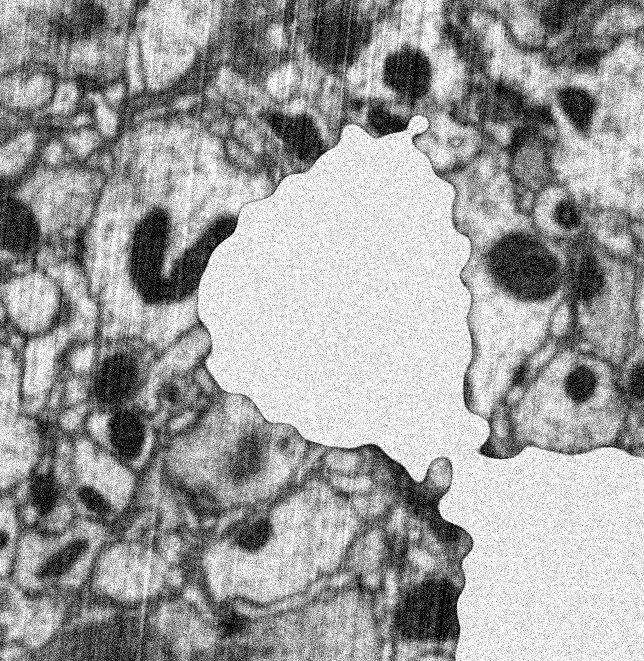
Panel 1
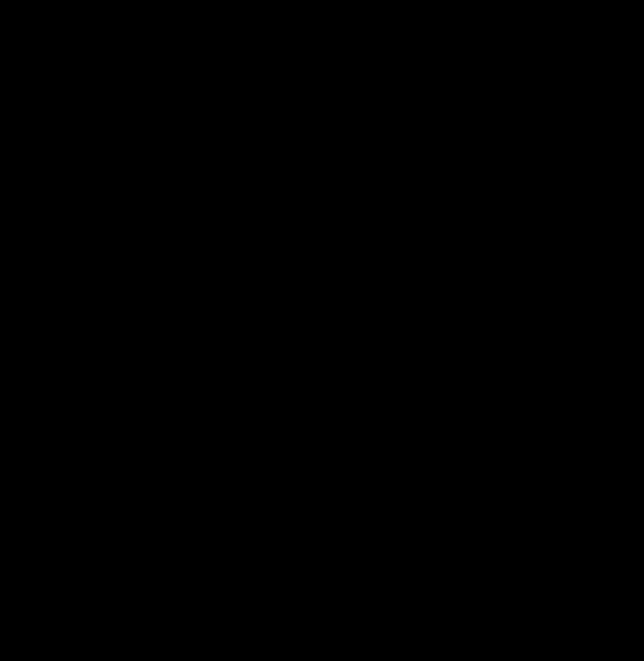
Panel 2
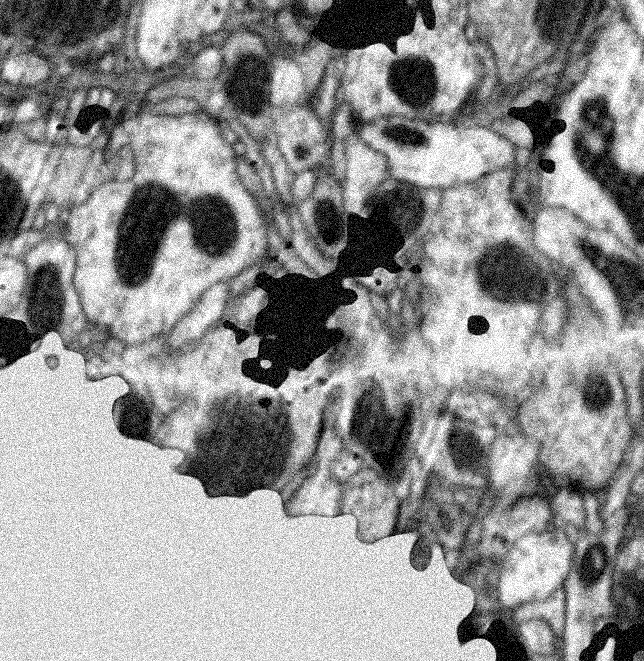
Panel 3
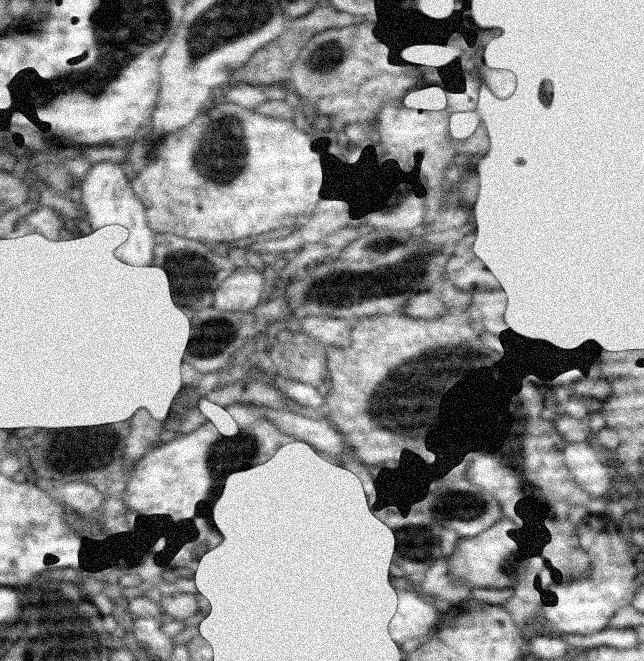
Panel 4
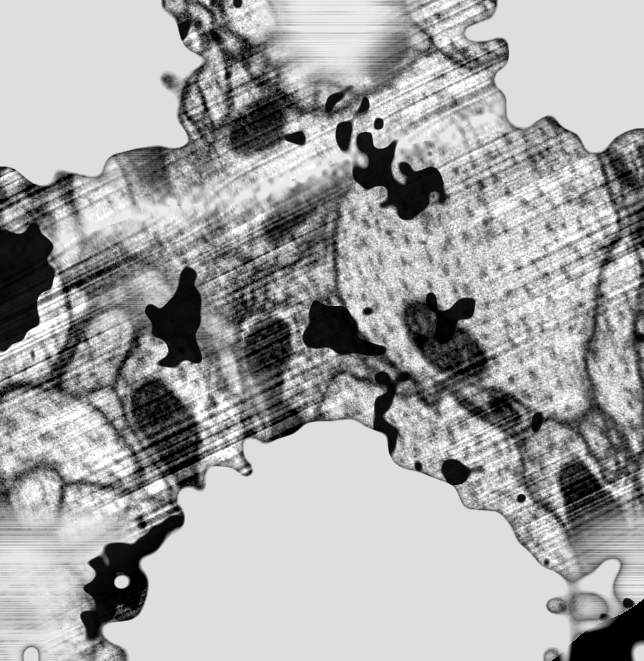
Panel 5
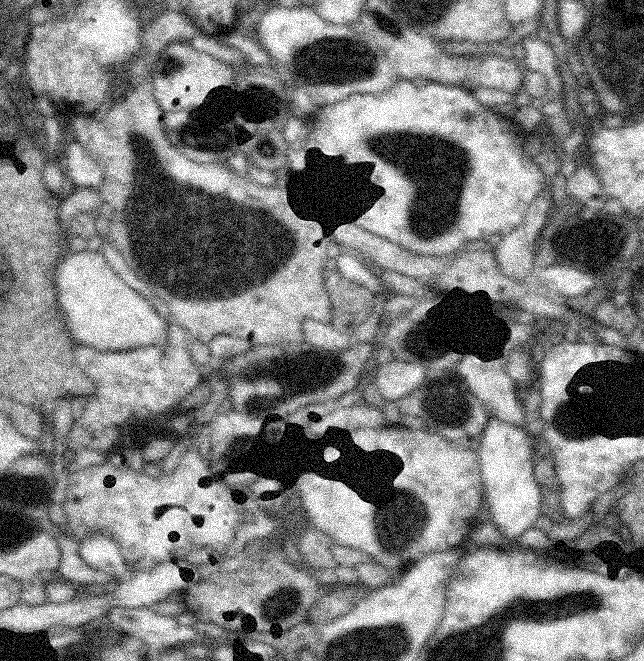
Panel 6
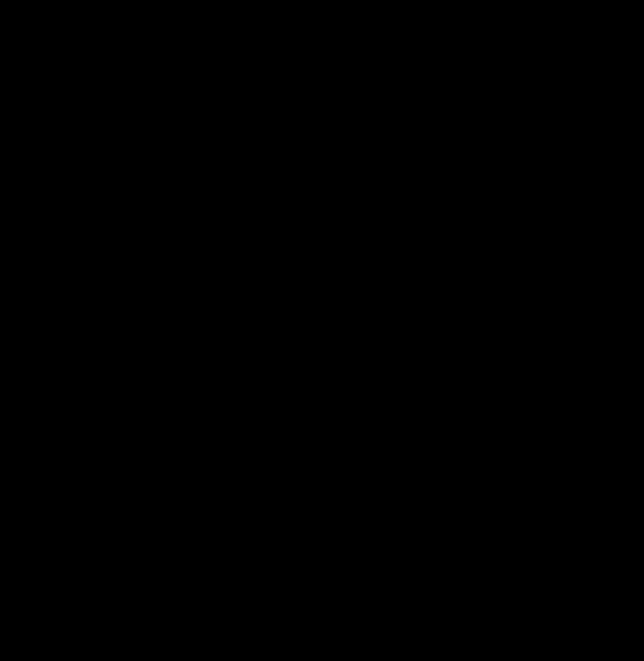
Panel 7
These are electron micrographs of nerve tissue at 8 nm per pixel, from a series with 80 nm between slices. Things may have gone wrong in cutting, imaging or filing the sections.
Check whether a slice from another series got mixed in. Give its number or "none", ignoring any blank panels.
5

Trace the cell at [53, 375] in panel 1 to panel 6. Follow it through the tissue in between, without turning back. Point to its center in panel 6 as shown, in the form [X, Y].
[328, 60]

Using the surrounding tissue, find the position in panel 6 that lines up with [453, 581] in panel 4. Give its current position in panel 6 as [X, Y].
[226, 64]

